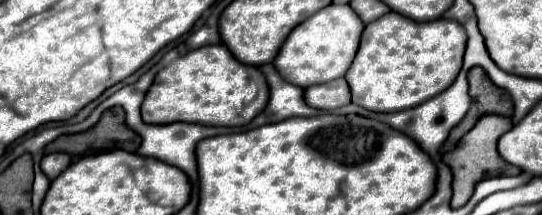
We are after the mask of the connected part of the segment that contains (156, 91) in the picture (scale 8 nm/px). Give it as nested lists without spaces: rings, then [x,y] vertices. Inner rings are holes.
[[[225,44],[201,46],[197,50],[179,56],[169,66],[165,66],[157,76],[147,96],[141,104],[141,116],[149,124],[169,124],[169,122],[195,122],[207,126],[245,126],[249,124],[263,108],[267,106],[267,80],[263,80],[263,72],[259,68],[251,68],[249,64],[239,64],[231,52],[227,52]]]

